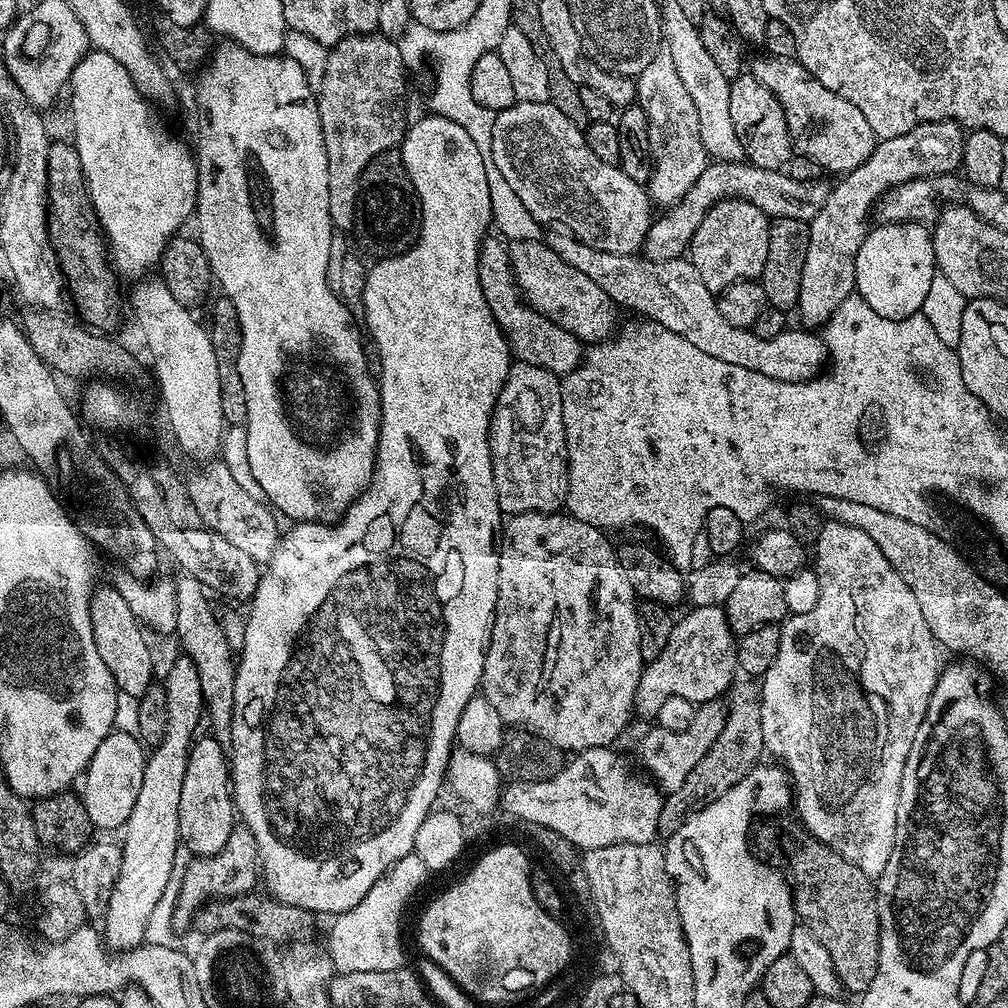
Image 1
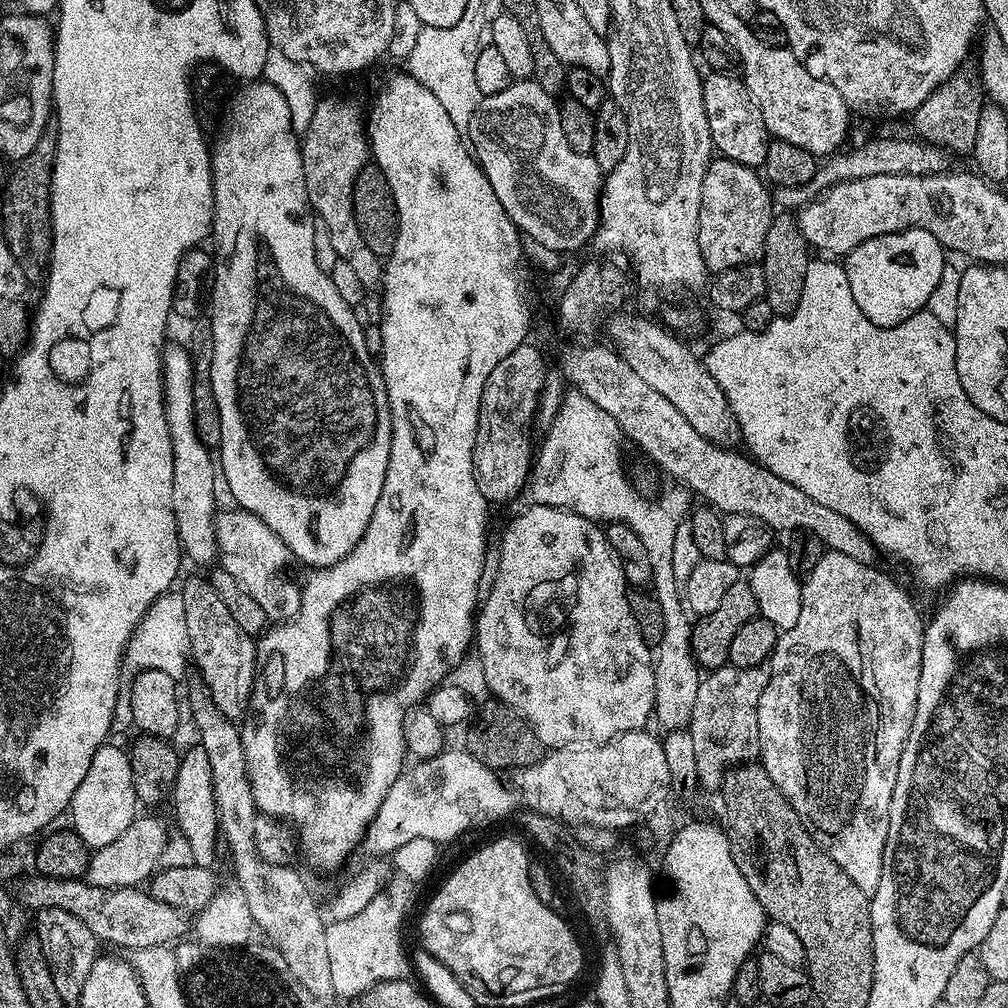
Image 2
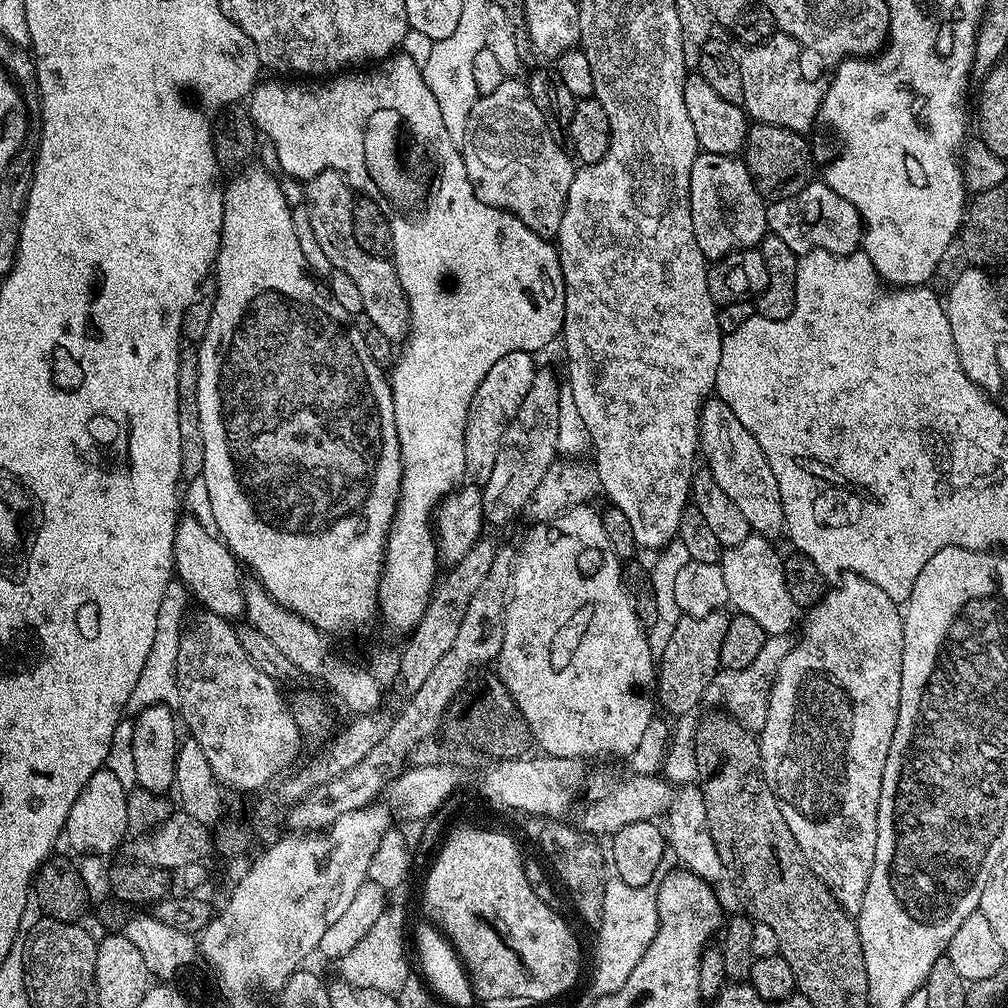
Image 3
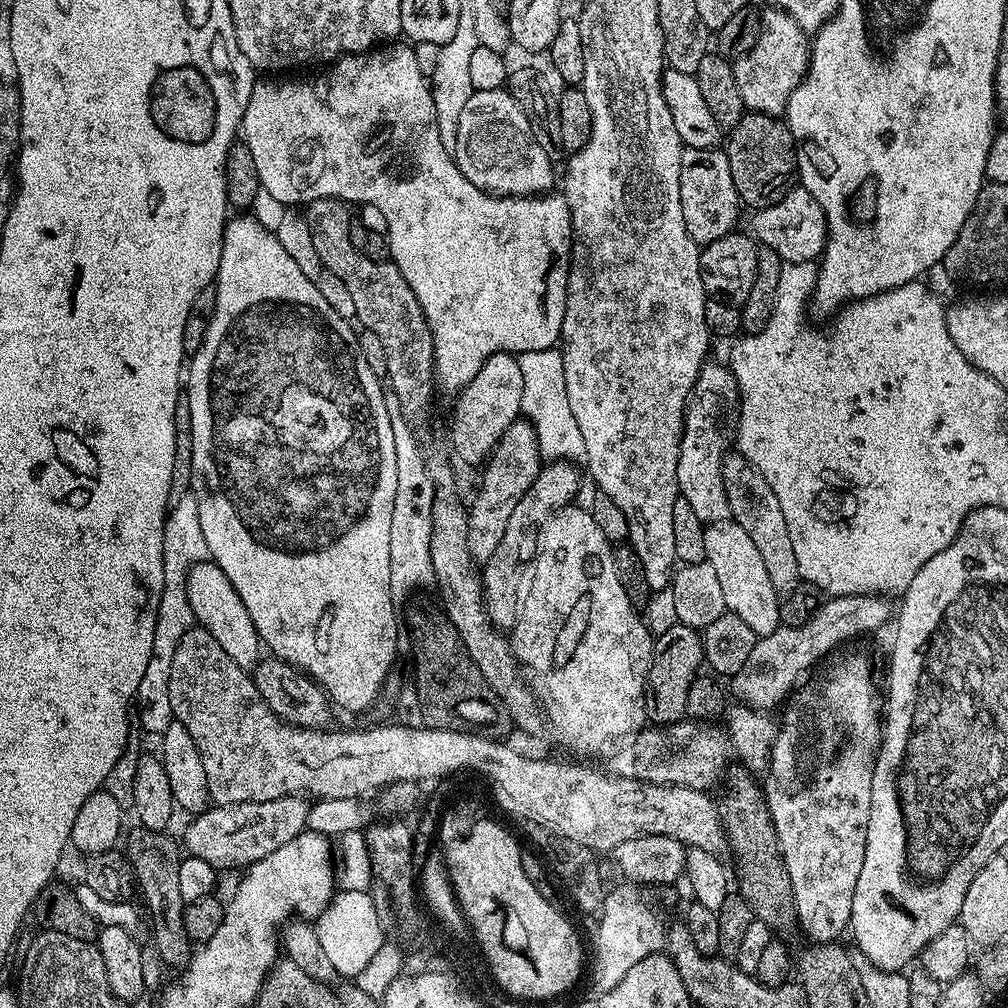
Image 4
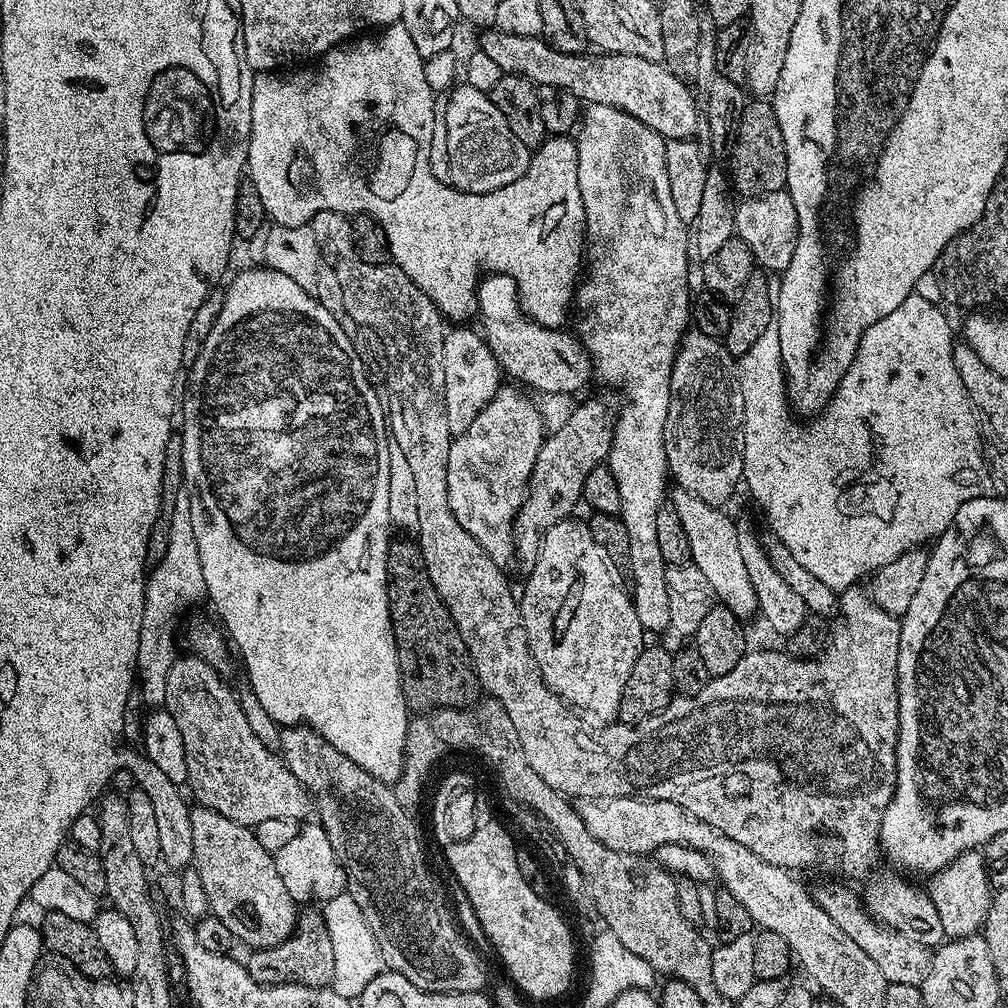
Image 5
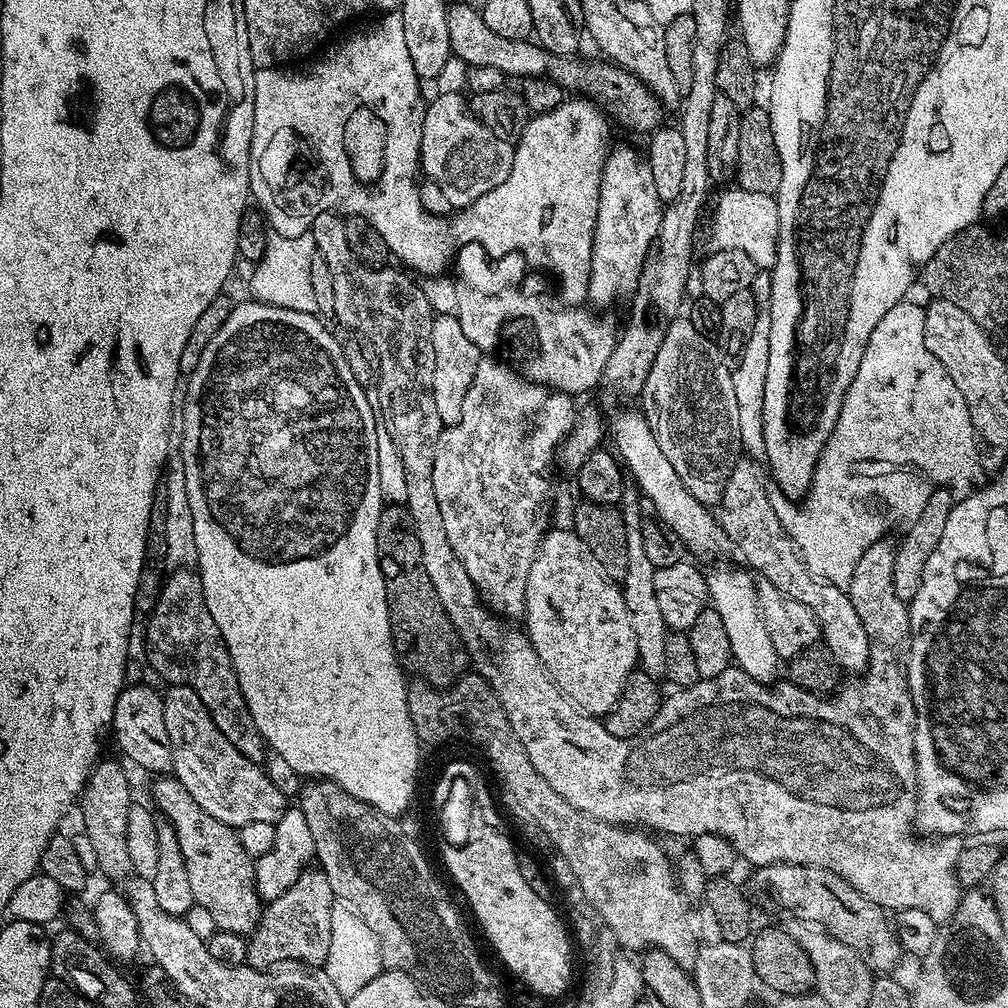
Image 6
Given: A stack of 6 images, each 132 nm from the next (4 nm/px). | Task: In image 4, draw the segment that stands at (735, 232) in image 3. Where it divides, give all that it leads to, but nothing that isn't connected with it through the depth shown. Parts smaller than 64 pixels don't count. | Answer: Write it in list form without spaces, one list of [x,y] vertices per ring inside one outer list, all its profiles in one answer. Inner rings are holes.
[[[685,148],[678,174],[678,194],[682,198],[682,218],[686,221],[686,234],[697,246],[703,246],[730,234],[736,227],[736,219],[742,213],[740,195],[734,186],[734,178],[730,174],[730,162],[727,151],[715,148]]]

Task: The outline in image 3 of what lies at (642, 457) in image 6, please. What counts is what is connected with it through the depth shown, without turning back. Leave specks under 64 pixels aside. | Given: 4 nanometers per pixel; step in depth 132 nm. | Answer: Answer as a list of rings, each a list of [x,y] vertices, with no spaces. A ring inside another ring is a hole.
[[[749,534],[742,542],[738,542],[733,548],[723,549],[719,566],[722,570],[722,578],[726,578],[726,590],[728,591],[728,604],[736,607],[735,611],[742,616],[754,618],[758,626],[769,636],[782,636],[791,633],[792,623],[796,620],[798,609],[796,603],[790,598],[790,590],[786,590],[786,578],[784,577],[784,561],[781,553],[776,553],[776,548],[767,536]]]

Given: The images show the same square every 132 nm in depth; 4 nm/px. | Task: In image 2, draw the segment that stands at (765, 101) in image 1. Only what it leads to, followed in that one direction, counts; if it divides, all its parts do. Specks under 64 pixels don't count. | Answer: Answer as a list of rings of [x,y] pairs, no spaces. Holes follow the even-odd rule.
[[[709,71],[707,75],[702,80],[702,102],[710,124],[713,149],[723,159],[759,169],[770,143],[770,133],[762,118],[762,110],[758,110],[739,75],[714,71]]]

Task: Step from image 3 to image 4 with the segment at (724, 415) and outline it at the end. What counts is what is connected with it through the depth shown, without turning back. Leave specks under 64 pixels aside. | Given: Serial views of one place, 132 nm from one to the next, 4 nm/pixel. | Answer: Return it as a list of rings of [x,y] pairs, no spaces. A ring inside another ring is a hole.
[[[732,450],[722,461],[722,478],[726,486],[726,498],[730,502],[732,520],[750,534],[758,554],[762,554],[762,563],[770,570],[770,582],[774,582],[776,591],[781,594],[793,592],[802,577],[798,570],[798,558],[794,558],[794,542],[790,542],[790,530],[786,530],[786,518],[782,518],[782,506],[770,490],[770,482],[749,460]]]

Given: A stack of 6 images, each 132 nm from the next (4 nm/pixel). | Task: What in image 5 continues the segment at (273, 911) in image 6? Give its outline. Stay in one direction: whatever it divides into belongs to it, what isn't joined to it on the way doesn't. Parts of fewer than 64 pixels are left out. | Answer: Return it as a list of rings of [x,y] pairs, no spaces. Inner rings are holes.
[[[316,910],[316,912],[304,912],[299,913],[296,928],[293,930],[291,936],[287,936],[278,946],[273,948],[262,948],[251,953],[252,957],[249,960],[246,960],[246,967],[250,978],[254,978],[254,982],[259,984],[305,984],[311,988],[327,988],[331,985],[332,979],[334,978],[334,946],[330,942],[330,930],[326,930],[326,922],[324,921],[323,911]]]

